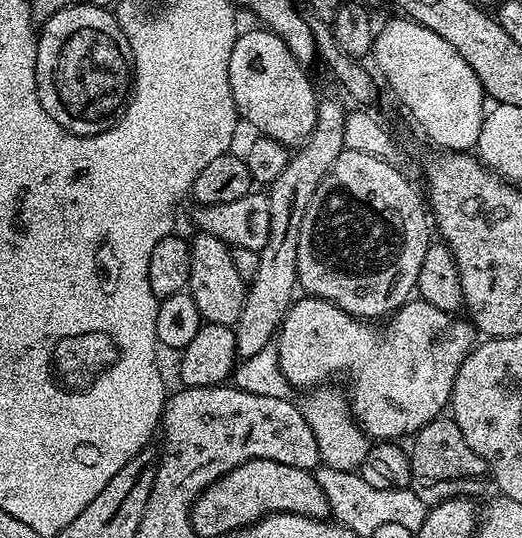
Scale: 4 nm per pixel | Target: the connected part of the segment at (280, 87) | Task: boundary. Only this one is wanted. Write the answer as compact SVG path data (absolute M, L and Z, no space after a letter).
M264 27L238 32L237 42L231 47L229 59L229 86L238 114L249 125L257 128L258 134L270 137L286 147L300 146L311 135L317 122L318 94L313 94L313 85L304 73L302 62L295 60L281 37Z

